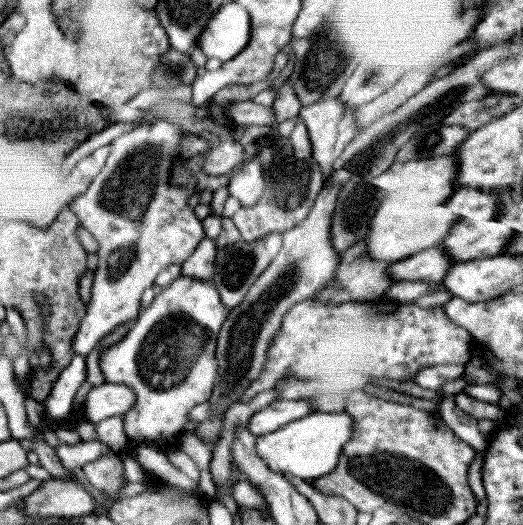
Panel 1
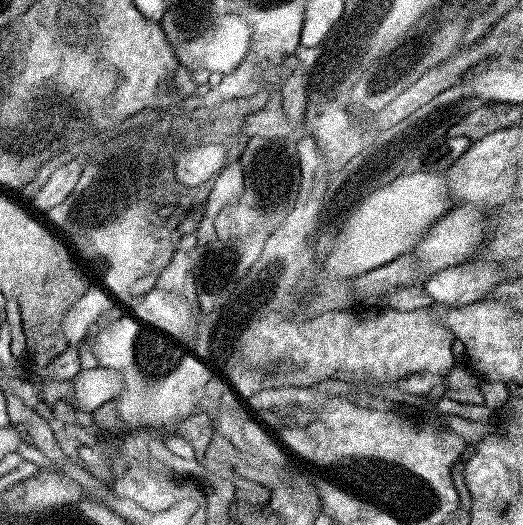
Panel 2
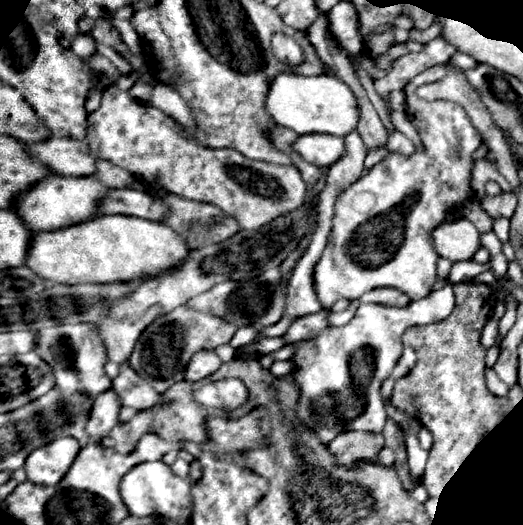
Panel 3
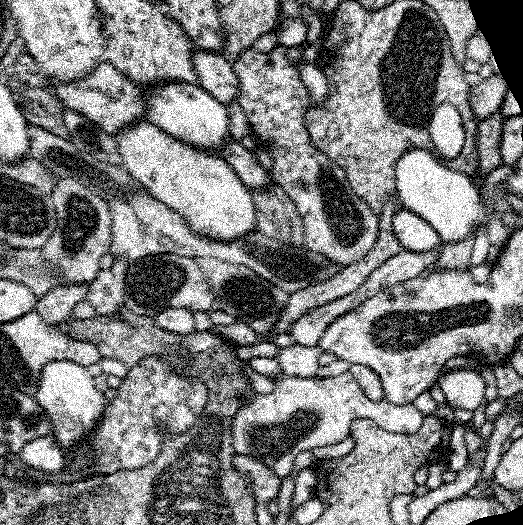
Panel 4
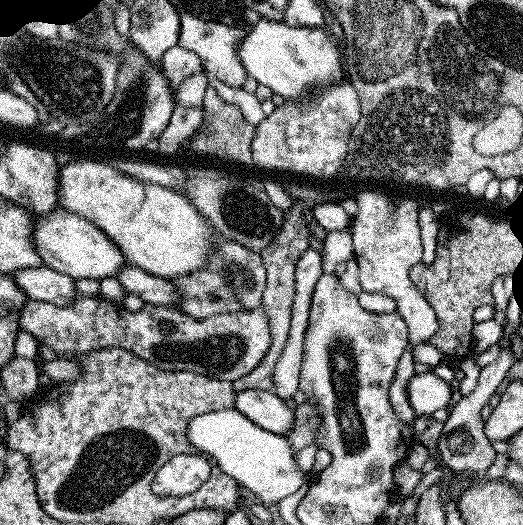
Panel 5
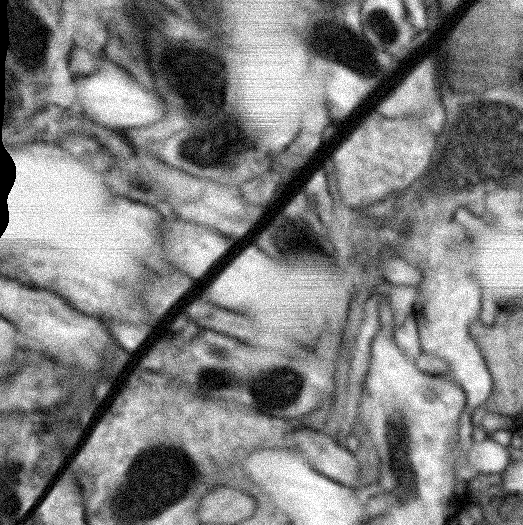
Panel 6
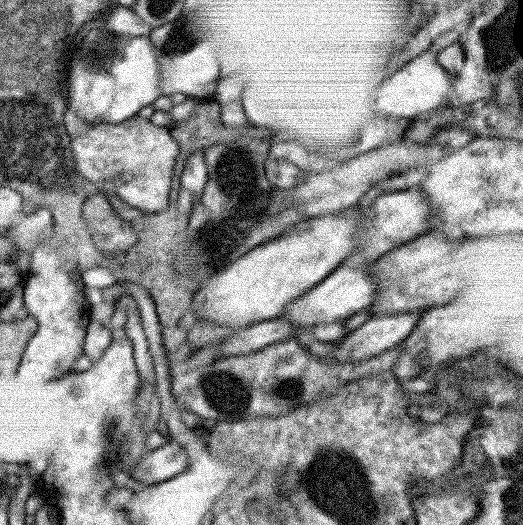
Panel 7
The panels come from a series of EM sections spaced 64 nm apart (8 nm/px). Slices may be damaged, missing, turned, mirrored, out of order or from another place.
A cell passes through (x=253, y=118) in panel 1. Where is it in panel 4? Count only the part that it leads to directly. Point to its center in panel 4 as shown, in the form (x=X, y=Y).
(x=107, y=295)

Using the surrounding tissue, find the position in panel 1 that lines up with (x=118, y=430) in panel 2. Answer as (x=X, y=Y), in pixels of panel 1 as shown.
(x=121, y=446)

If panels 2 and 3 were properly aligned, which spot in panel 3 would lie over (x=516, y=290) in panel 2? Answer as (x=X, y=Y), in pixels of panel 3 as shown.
(x=13, y=126)

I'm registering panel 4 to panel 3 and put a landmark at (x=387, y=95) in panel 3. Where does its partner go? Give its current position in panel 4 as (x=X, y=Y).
(x=496, y=225)

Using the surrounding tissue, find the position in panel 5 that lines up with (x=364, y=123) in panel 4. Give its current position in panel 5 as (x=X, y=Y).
(x=135, y=405)

